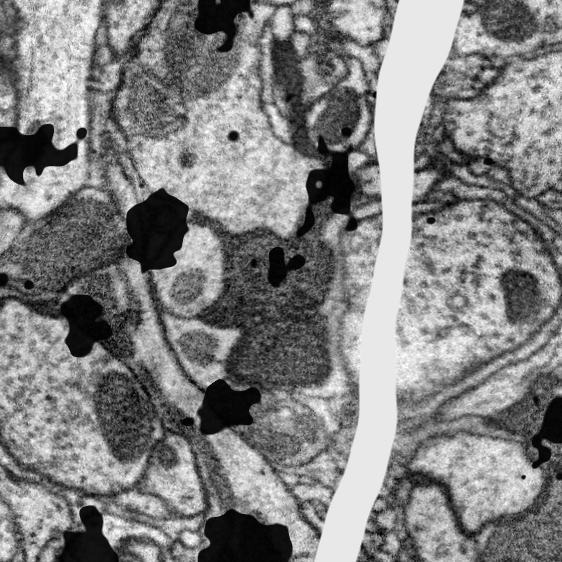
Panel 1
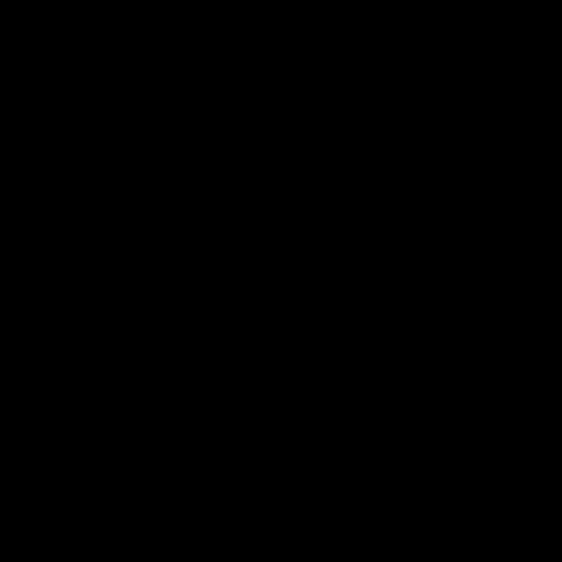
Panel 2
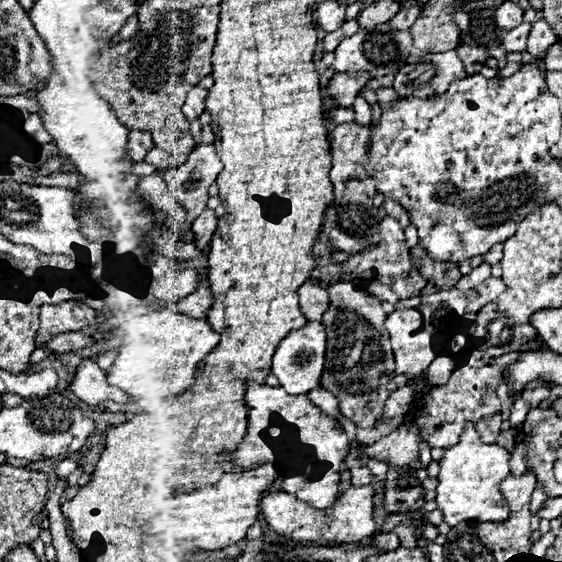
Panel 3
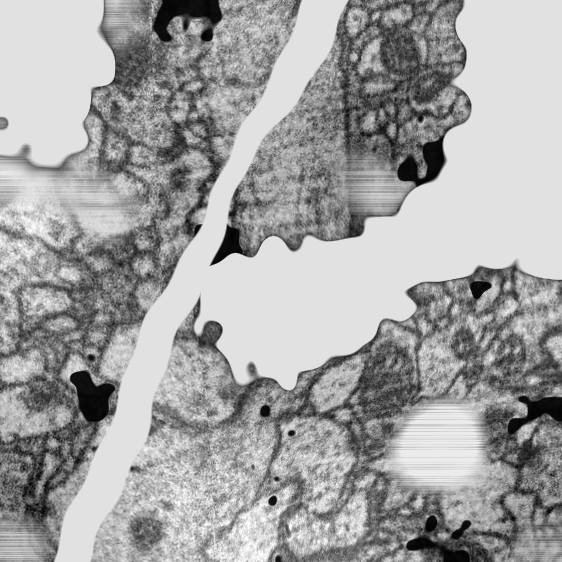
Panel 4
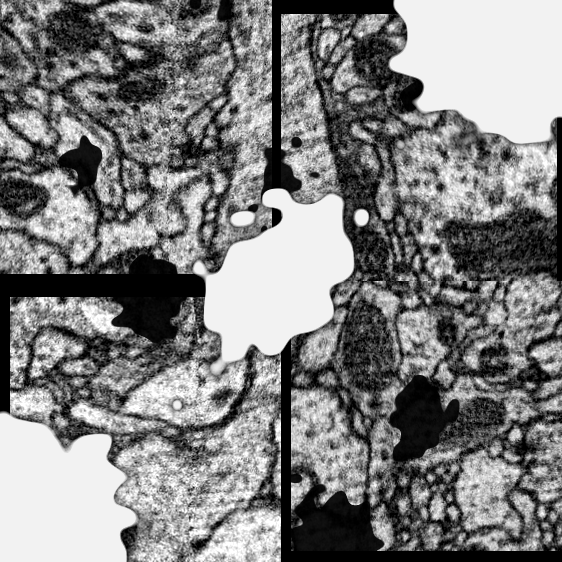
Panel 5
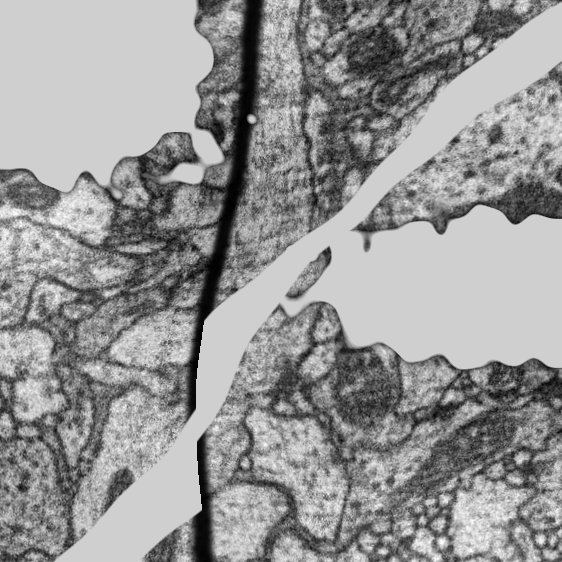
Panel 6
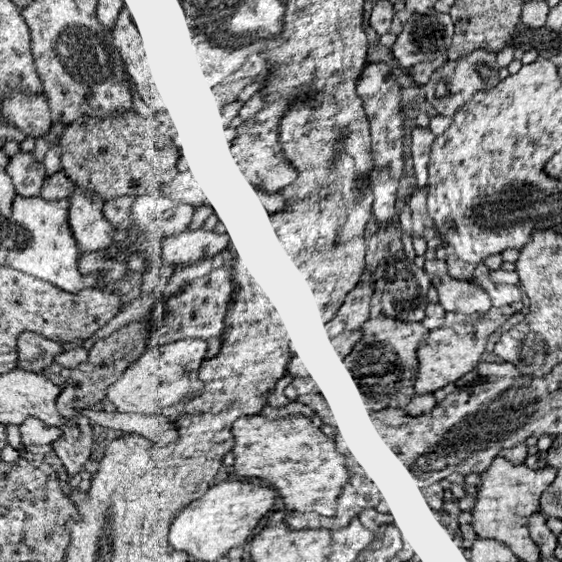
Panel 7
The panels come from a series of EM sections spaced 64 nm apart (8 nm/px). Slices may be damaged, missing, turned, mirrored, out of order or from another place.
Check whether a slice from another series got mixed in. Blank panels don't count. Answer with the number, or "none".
1

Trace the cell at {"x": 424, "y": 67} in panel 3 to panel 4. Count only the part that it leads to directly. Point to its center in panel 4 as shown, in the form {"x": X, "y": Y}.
{"x": 435, "y": 91}

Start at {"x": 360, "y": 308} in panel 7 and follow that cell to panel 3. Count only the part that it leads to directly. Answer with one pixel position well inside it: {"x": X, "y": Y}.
{"x": 313, "y": 300}

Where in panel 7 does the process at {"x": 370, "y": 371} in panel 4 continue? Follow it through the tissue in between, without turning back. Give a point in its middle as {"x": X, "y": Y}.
{"x": 376, "y": 378}

